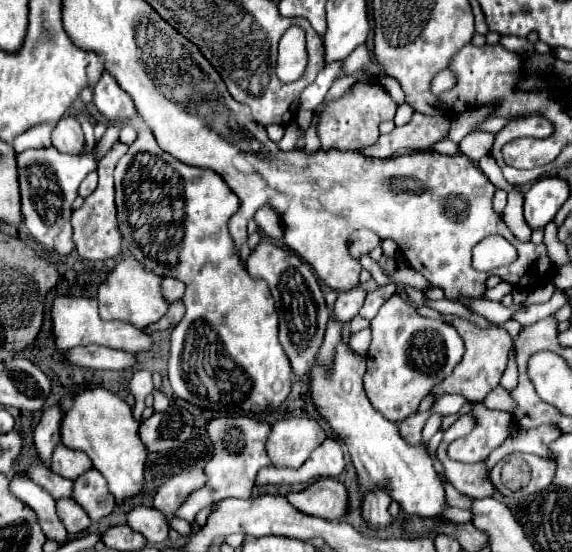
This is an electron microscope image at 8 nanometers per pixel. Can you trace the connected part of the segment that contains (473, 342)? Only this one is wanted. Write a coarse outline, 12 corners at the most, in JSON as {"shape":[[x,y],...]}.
{"shape":[[445,316],[465,356],[435,394],[483,400],[499,382],[511,348],[502,328],[479,330]]}

